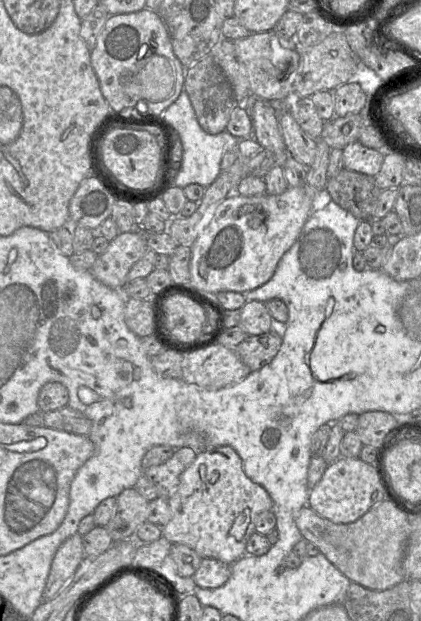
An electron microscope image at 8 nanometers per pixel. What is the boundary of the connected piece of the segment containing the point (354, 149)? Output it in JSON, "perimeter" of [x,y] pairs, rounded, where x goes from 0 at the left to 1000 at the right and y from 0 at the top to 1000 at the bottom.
{"perimeter":[[[853,227],[824,232],[815,238],[817,269],[891,285],[910,262],[912,250],[898,242],[869,237]]]}

